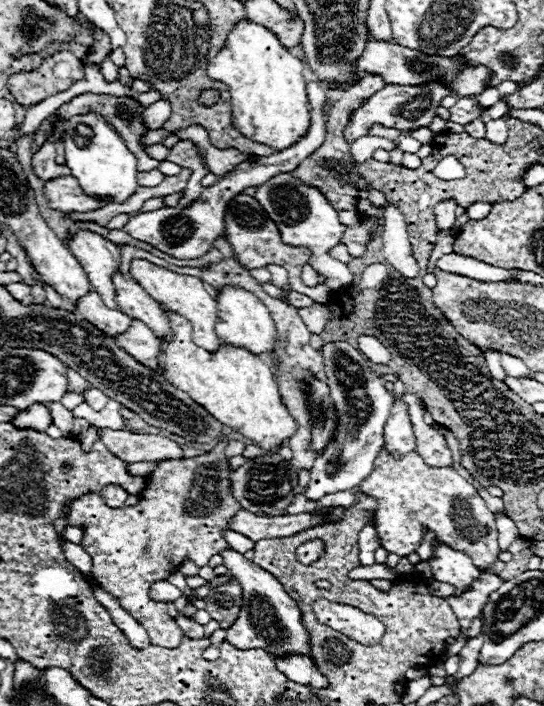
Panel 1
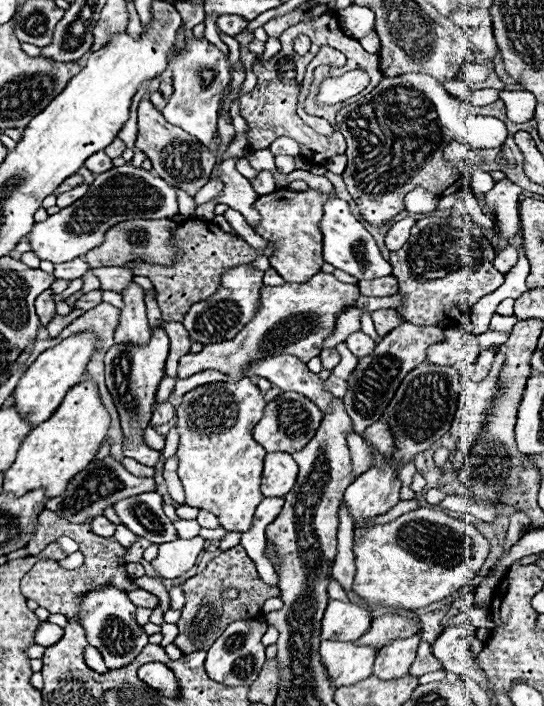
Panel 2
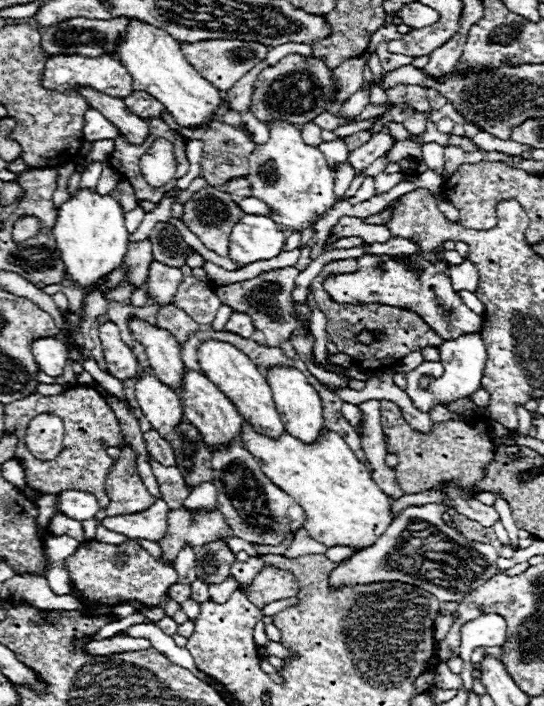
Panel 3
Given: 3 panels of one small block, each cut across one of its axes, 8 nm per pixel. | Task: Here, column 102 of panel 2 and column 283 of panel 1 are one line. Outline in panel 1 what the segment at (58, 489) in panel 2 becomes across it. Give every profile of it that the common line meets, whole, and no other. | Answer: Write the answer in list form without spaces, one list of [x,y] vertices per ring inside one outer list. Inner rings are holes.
[[[172,310],[166,312],[168,320],[172,322],[174,338],[170,342],[162,340],[164,344],[158,362],[162,368],[162,376],[168,382],[190,394],[190,398],[194,402],[200,402],[200,406],[204,406],[216,420],[238,430],[240,434],[244,434],[244,438],[260,444],[264,452],[276,450],[296,432],[296,422],[280,402],[278,384],[268,364],[264,364],[246,348],[236,348],[230,344],[220,344],[216,352],[198,348],[190,336],[190,322]]]

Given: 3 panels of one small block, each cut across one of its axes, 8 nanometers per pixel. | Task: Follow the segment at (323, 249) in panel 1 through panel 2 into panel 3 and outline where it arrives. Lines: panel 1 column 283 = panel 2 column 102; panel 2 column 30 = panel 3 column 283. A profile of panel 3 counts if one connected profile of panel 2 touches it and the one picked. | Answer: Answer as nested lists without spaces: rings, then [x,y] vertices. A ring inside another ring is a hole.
[[[246,214],[233,226],[228,257],[246,266],[258,260],[270,260],[282,252],[286,232],[268,216]]]

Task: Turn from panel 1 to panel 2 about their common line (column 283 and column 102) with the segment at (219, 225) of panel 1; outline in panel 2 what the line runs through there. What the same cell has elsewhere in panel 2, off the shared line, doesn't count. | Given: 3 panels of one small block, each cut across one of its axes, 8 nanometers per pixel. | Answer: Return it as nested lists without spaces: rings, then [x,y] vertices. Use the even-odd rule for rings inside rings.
[[[100,152],[100,154],[92,154],[92,158],[88,158],[88,162],[84,162],[84,166],[86,166],[92,174],[100,174],[100,172],[110,170],[114,164],[112,164],[112,160],[110,160],[104,152]]]

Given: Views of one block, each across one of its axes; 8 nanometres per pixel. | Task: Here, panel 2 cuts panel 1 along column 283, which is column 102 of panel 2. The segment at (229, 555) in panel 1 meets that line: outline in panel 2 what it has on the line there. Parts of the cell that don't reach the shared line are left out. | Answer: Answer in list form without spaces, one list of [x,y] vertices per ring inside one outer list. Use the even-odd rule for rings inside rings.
[[[100,586],[100,588],[90,590],[80,596],[78,622],[86,630],[88,644],[98,648],[98,652],[104,656],[104,662],[108,668],[126,666],[148,644],[148,634],[136,622],[134,612],[136,612],[136,606],[128,600],[126,592],[122,592],[114,586]]]

